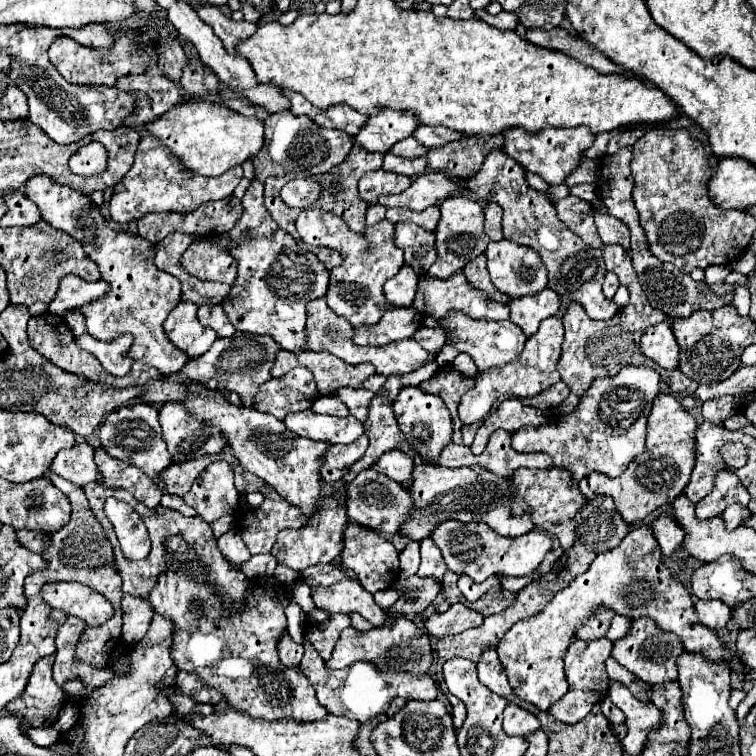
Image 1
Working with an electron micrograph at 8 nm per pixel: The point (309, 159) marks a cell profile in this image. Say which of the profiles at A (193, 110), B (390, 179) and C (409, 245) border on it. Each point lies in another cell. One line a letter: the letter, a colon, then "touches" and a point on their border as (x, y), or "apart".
A: touches (258, 151)
B: apart
C: apart

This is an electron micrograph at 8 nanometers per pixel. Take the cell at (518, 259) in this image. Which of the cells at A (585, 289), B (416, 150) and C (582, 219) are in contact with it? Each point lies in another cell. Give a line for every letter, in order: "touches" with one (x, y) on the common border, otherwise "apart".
A: touches (537, 254)
B: apart
C: apart

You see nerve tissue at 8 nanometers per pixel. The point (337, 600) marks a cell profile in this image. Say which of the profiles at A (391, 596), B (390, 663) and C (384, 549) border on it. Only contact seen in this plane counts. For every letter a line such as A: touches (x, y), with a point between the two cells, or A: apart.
A: touches (377, 603)
B: touches (384, 625)
C: touches (362, 586)

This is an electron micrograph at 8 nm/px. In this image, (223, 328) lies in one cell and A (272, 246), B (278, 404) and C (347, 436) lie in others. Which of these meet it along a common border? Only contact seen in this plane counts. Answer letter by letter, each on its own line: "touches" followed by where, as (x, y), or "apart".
A: touches (228, 318)
B: apart
C: apart

